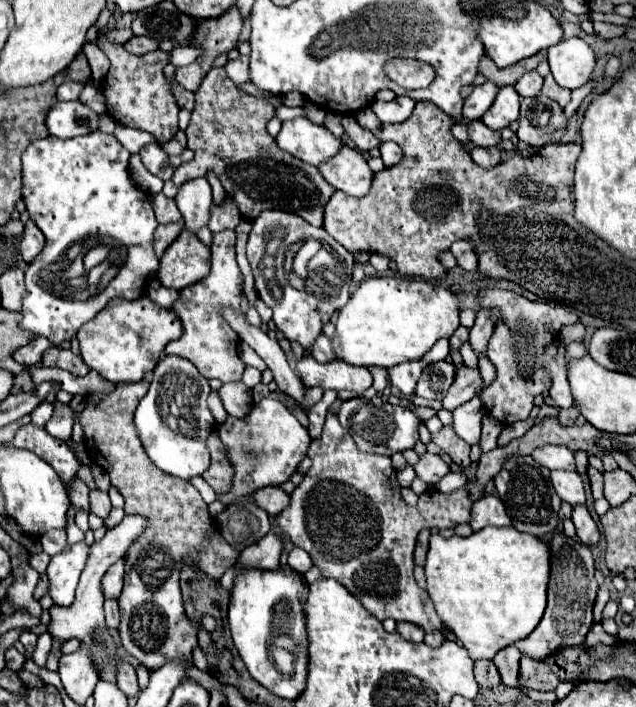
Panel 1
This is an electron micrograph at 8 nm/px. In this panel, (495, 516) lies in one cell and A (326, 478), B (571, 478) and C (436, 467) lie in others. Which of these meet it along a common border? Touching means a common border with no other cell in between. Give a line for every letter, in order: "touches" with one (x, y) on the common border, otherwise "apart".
A: touches (470, 511)
B: apart
C: apart

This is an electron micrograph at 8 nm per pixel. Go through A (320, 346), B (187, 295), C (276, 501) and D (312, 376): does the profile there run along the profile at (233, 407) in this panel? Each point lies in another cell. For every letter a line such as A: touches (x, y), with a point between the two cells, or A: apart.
A: apart
B: touches (232, 381)
C: apart
D: apart

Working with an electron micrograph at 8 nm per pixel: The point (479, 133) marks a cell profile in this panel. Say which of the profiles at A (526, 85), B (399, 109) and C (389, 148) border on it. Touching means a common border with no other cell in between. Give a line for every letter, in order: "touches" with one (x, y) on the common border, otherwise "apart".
A: apart
B: apart
C: apart

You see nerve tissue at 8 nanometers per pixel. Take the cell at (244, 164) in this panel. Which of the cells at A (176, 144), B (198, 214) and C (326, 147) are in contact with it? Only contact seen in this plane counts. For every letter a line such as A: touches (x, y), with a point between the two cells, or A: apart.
A: touches (186, 139)
B: touches (191, 179)
C: touches (292, 154)

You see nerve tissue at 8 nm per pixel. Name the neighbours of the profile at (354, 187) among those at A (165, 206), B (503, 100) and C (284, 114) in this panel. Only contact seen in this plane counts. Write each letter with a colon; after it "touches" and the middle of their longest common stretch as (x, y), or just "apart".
A: apart
B: apart
C: apart

